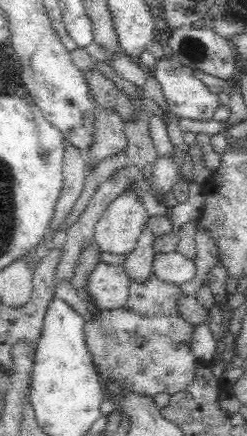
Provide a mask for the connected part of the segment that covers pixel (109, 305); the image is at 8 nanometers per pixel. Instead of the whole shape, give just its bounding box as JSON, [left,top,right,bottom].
[82,263,130,310]

